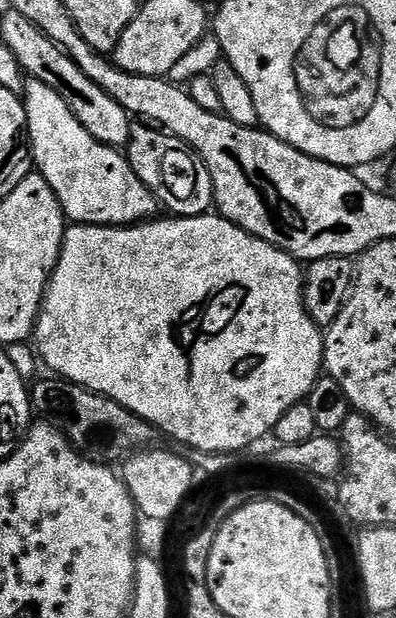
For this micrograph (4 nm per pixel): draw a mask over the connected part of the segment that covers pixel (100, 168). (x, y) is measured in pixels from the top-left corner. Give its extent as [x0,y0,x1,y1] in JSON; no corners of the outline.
[22,78,157,228]

